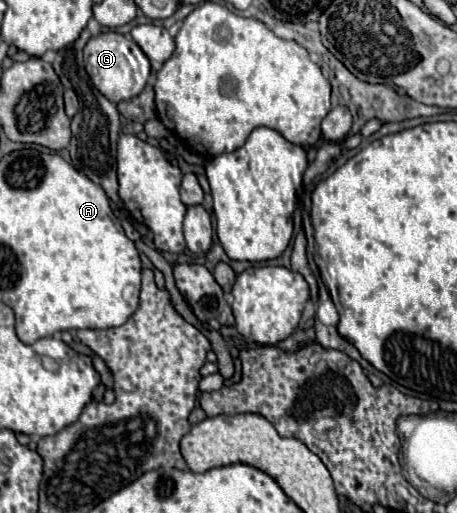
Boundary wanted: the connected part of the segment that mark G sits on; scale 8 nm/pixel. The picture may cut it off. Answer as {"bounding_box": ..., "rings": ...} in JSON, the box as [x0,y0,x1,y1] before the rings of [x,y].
{"bounding_box":[85,32,149,102],"rings":[[[103,32],[95,38],[91,38],[85,44],[85,70],[93,82],[93,86],[111,102],[131,100],[137,96],[147,84],[149,78],[149,58],[143,54],[143,50],[127,36],[117,32]]]}

